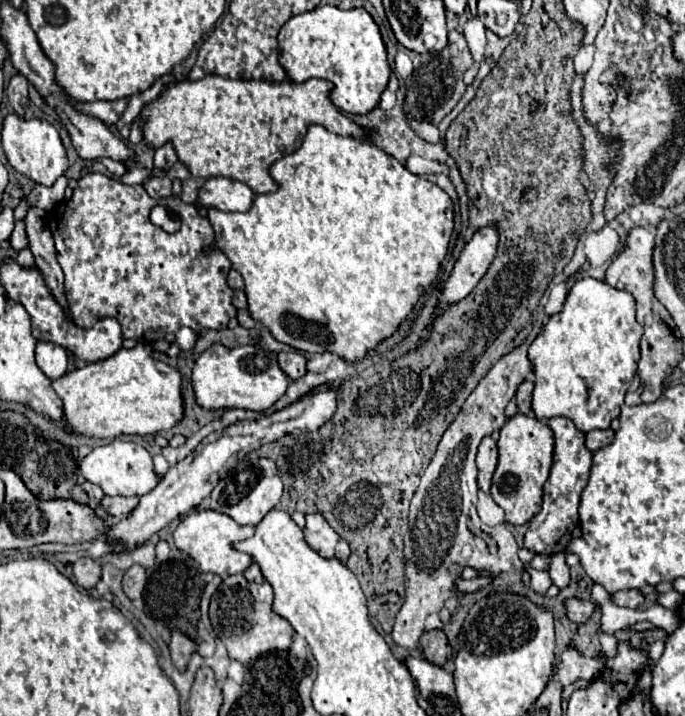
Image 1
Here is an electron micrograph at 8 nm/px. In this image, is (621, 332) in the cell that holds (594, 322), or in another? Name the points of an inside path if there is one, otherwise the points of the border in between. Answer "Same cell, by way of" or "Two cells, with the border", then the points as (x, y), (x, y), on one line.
Same cell, by way of (608, 327)

